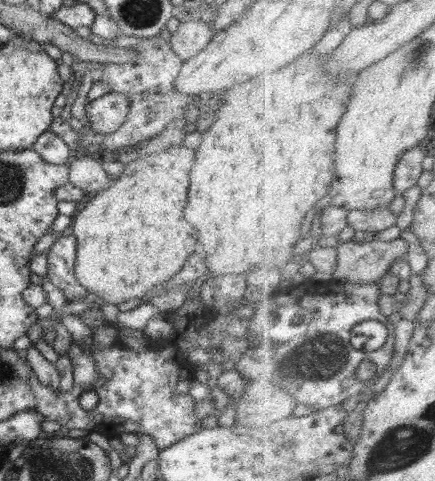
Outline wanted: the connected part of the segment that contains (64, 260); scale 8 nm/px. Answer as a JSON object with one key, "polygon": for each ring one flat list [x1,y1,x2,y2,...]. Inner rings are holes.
{"polygon":[[67,233,56,240,47,254,47,276,54,284,63,291,66,300,75,300,89,292,75,277,74,266,76,264,76,238]]}

